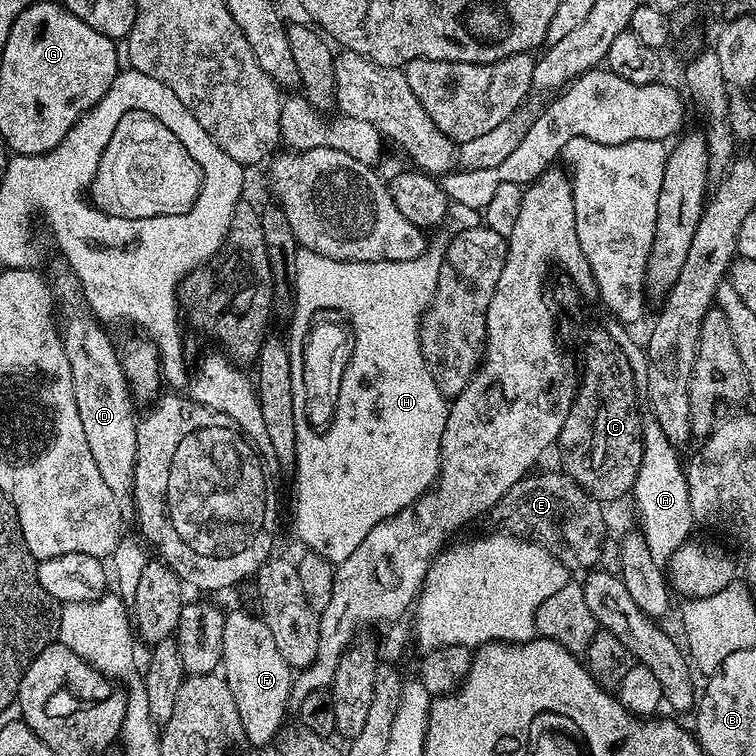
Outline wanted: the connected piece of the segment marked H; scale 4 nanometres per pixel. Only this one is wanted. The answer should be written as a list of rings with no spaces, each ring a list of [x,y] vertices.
[[[303,250],[296,253],[290,340],[304,351],[304,360],[296,358],[292,362],[294,410],[302,414],[302,404],[318,399],[310,393],[319,391],[320,386],[342,384],[342,374],[348,368],[358,370],[358,398],[382,400],[382,422],[378,422],[378,426],[358,426],[352,432],[344,432],[344,428],[338,432],[334,422],[320,422],[320,418],[305,420],[300,416],[296,419],[296,427],[300,431],[296,433],[294,486],[312,486],[310,498],[316,506],[300,508],[300,514],[290,512],[290,522],[297,538],[305,544],[304,548],[309,553],[320,555],[333,566],[350,558],[374,526],[397,516],[404,508],[411,508],[435,485],[440,475],[440,450],[444,443],[444,431],[450,422],[450,404],[444,393],[438,390],[420,345],[420,322],[440,277],[440,260],[428,259],[354,262],[331,260],[322,254]]]

